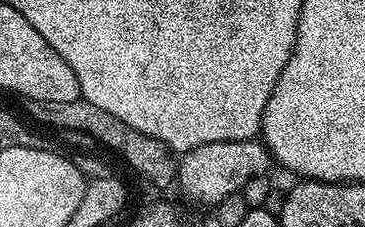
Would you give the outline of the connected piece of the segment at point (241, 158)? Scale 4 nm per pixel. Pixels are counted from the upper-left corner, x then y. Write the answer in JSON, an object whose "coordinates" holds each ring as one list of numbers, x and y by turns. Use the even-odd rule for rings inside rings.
{"coordinates":[[261,140,206,143,181,154,176,185,192,200,213,207,220,203,220,199,228,199,228,195,241,191,248,179,269,174,270,165,272,166,270,151]]}

